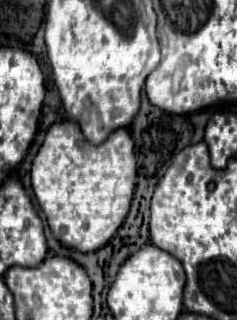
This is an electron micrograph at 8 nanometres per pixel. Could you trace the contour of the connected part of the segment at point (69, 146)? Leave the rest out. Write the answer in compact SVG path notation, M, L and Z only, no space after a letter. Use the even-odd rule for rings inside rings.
M73 121L57 123L47 131L45 143L35 155L33 167L31 167L33 193L35 193L39 207L47 215L47 223L49 223L53 237L59 243L71 249L77 249L81 253L93 253L101 249L123 225L129 213L131 199L133 199L135 179L137 179L137 161L133 153L133 139L127 133L127 129L117 129L105 143L93 145L83 137L79 125Z

